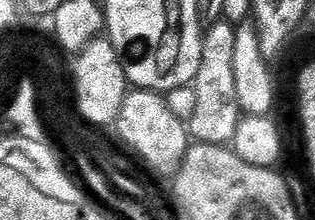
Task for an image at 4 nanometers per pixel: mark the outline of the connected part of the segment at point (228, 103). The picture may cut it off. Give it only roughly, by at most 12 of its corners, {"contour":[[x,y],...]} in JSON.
{"contour":[[236,26],[203,35],[189,134],[230,146],[241,118]]}

